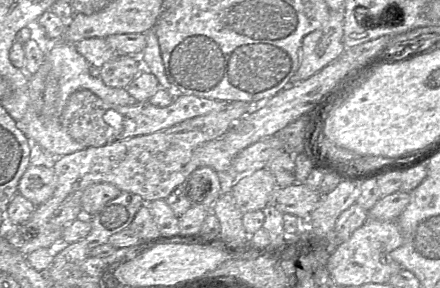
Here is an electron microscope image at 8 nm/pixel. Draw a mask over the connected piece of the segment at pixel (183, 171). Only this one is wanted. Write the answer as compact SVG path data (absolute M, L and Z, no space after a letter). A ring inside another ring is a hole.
M243 101L229 102L221 110L187 119L153 134L118 140L100 147L86 147L53 159L55 190L47 201L35 208L25 222L26 226L64 228L80 215L83 191L97 183L111 183L121 191L141 196L144 202L166 199L198 168L194 161L194 150L207 141L222 138L253 107L253 104Z

